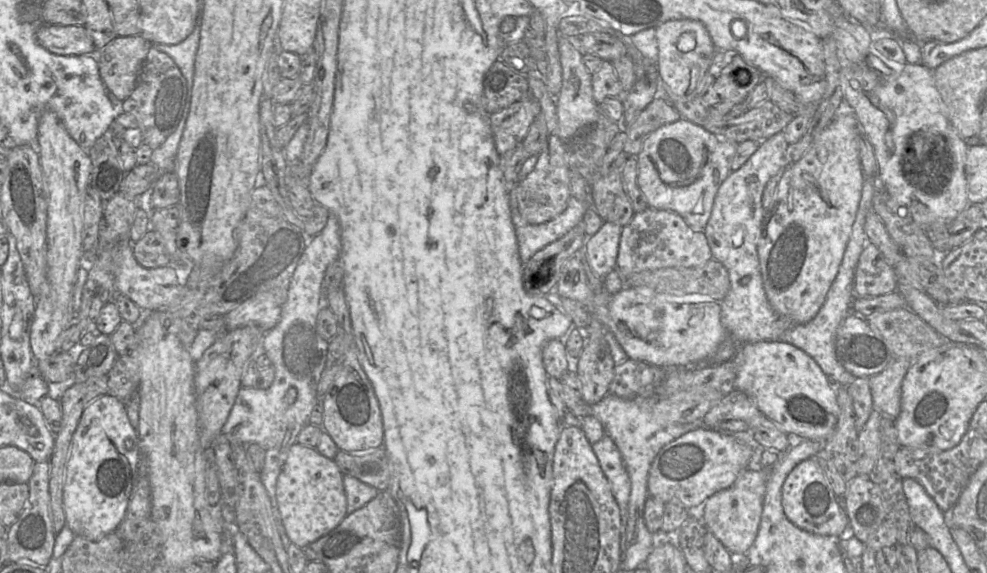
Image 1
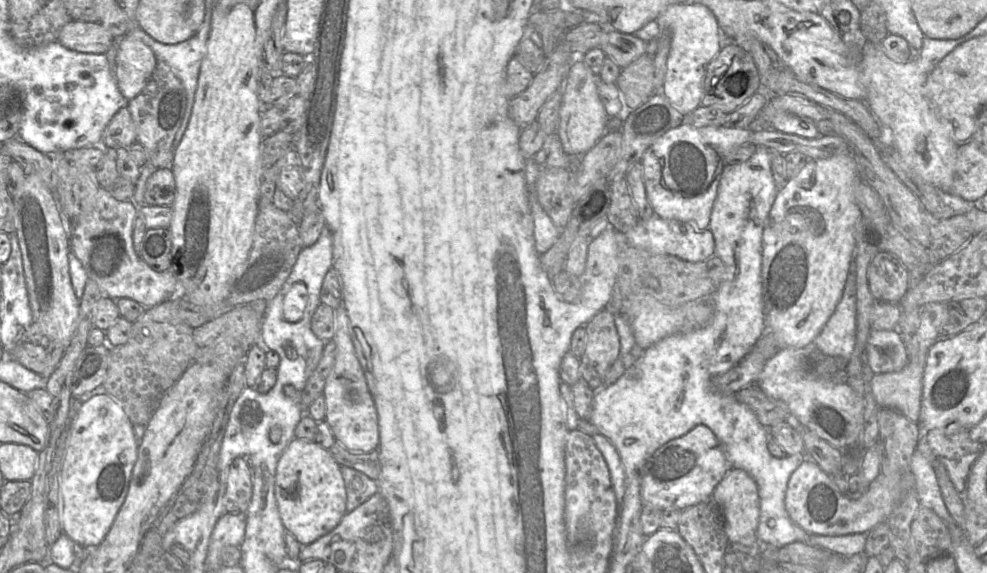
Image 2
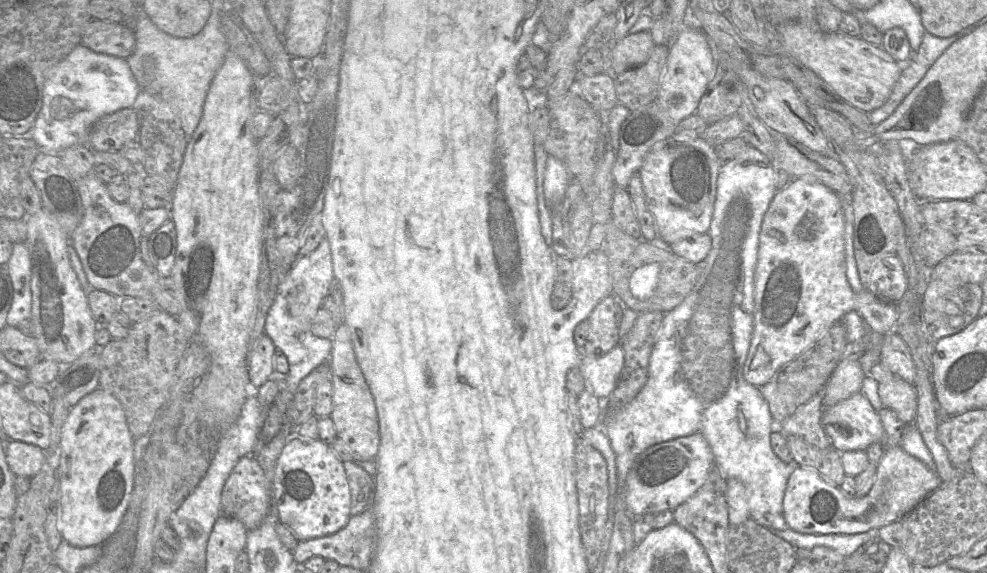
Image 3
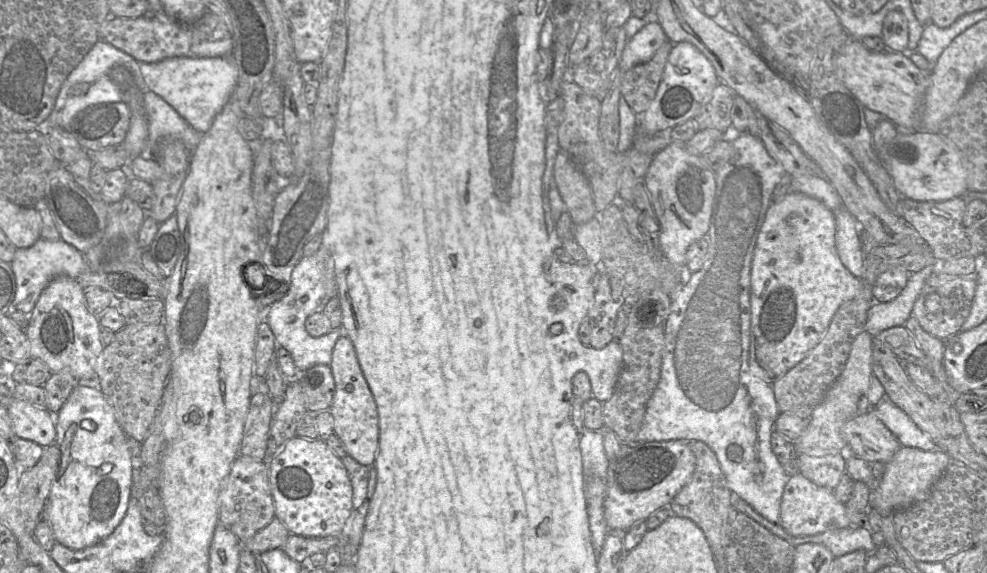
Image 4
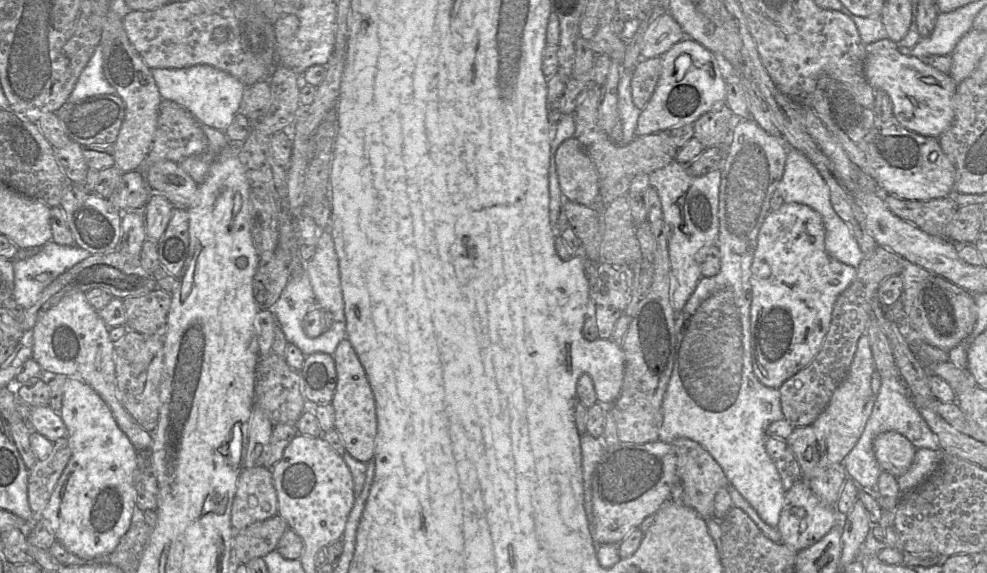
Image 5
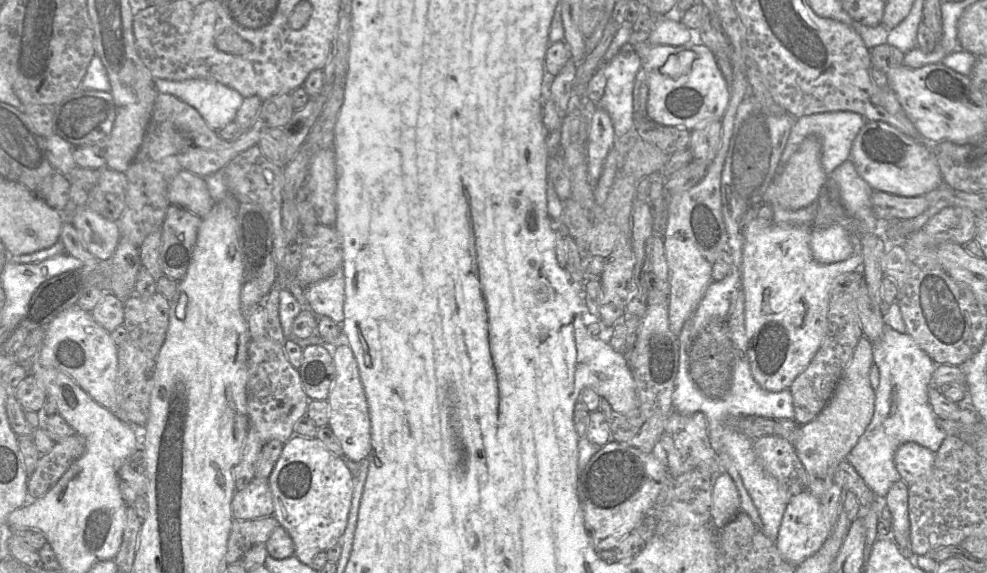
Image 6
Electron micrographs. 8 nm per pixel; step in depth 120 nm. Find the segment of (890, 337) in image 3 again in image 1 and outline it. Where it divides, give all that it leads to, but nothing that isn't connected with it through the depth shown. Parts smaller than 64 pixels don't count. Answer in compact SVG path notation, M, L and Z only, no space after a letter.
M849 313L836 334L836 356L843 367L855 377L871 377L882 372L893 359L885 339L875 331L868 321L855 313Z

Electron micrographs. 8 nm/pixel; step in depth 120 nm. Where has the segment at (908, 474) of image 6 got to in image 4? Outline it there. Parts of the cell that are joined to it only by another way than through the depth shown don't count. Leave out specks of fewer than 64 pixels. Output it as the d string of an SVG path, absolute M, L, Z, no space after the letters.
M872 408L848 420L843 427L843 437L851 452L868 462L887 463L901 447Z

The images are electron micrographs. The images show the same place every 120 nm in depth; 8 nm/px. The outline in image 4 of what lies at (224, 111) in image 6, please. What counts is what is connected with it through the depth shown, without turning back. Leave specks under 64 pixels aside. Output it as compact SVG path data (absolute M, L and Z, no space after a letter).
M175 57L155 63L139 63L145 89L150 90L172 106L195 130L207 132L216 115L234 94L238 72L229 58Z

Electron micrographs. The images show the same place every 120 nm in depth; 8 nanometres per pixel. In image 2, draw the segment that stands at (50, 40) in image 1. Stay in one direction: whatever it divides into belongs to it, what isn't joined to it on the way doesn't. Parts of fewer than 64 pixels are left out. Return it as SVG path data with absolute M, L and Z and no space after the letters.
M75 20L65 24L57 38L57 42L65 48L86 54L105 54L114 40L99 22Z

